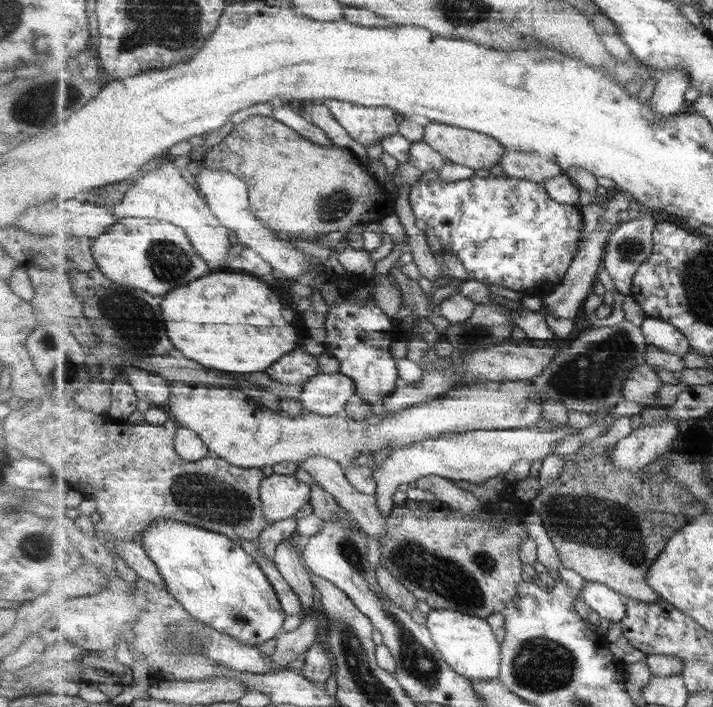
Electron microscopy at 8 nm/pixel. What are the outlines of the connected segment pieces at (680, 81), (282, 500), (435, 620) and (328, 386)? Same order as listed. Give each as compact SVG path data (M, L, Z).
M682 68L665 70L663 76L655 86L653 96L649 102L651 108L663 118L671 118L687 110L685 92L690 86L689 73Z
M273 473L264 478L261 500L271 522L291 518L311 503L312 488L295 475Z
M437 608L428 614L426 626L432 633L442 658L459 674L466 676L471 682L500 676L502 642L497 640L491 624L486 619L447 608Z
M316 374L303 385L300 402L303 411L318 415L333 416L343 414L351 396L357 396L355 382L341 374Z

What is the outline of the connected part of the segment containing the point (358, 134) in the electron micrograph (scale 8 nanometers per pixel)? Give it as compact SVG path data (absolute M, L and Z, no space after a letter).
M344 100L322 101L349 132L349 135L363 146L378 142L381 144L387 136L399 133L401 124L397 122L397 112L388 107L366 108Z

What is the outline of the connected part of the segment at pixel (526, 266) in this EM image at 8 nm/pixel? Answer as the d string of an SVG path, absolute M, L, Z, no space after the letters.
M508 175L505 177L487 178L472 176L466 180L447 183L441 182L439 179L432 184L419 180L412 189L413 191L411 192L409 202L414 206L415 216L423 219L428 224L428 228L433 228L434 234L439 238L442 250L451 250L455 256L458 256L464 262L469 274L473 275L473 278L483 281L485 284L498 284L516 290L522 295L549 296L563 282L571 263L574 261L574 256L577 255L579 249L579 234L581 234L583 224L583 215L580 207L573 204L561 204L553 200L553 197L546 192L544 184L533 183L529 180L520 180L509 177Z

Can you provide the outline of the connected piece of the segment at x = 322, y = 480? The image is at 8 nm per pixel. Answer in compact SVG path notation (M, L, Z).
M312 456L312 458L304 460L298 467L307 469L311 474L311 478L315 480L319 486L325 488L327 492L330 492L337 499L337 502L356 520L356 524L369 536L373 536L373 538L379 541L379 538L382 538L382 536L386 534L388 518L383 516L383 513L380 511L376 494L365 494L357 490L346 477L345 464L337 462L332 458L327 458L326 456Z

